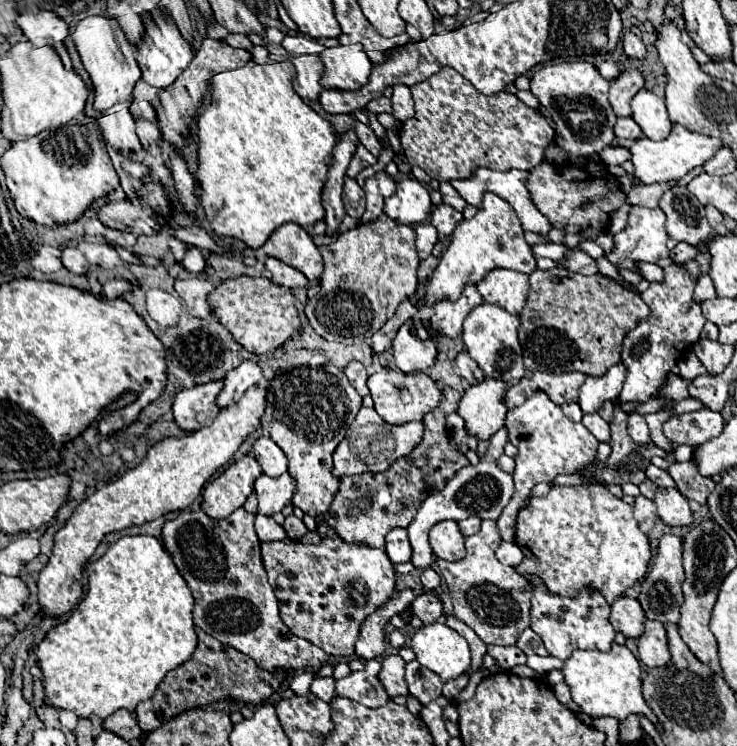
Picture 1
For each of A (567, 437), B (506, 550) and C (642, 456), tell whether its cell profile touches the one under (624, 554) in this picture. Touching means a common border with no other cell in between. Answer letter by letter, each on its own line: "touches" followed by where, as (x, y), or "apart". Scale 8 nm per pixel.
A: touches (516, 518)
B: touches (522, 553)
C: touches (599, 484)

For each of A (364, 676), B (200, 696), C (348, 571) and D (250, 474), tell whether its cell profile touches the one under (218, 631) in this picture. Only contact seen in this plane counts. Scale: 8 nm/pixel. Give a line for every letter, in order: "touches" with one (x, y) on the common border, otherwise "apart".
A: apart
B: touches (239, 651)
C: touches (279, 610)
D: touches (221, 518)

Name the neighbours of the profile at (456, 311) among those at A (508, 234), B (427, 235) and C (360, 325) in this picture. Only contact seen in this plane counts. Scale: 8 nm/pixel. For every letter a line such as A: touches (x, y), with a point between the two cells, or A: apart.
A: touches (457, 298)
B: apart
C: apart

